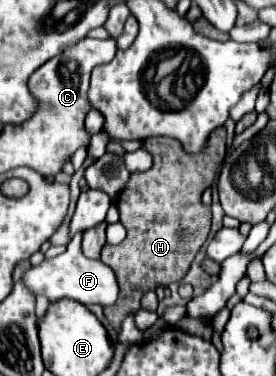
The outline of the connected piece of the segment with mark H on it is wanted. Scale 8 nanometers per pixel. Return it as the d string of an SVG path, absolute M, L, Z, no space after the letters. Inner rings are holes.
M224 127L212 131L200 153L184 153L184 147L170 137L150 137L144 141L144 149L154 155L148 179L132 173L116 199L120 223L127 230L126 239L120 245L104 245L100 257L102 263L108 263L108 267L114 269L120 287L116 303L104 307L104 315L114 327L118 327L128 313L140 309L140 297L146 291L156 289L160 283L168 285L182 281L186 275L184 259L186 271L190 269L194 255L210 231L210 209L200 203L200 197L204 189L212 185L214 169L224 161L226 131ZM164 201L168 201L168 213Z

